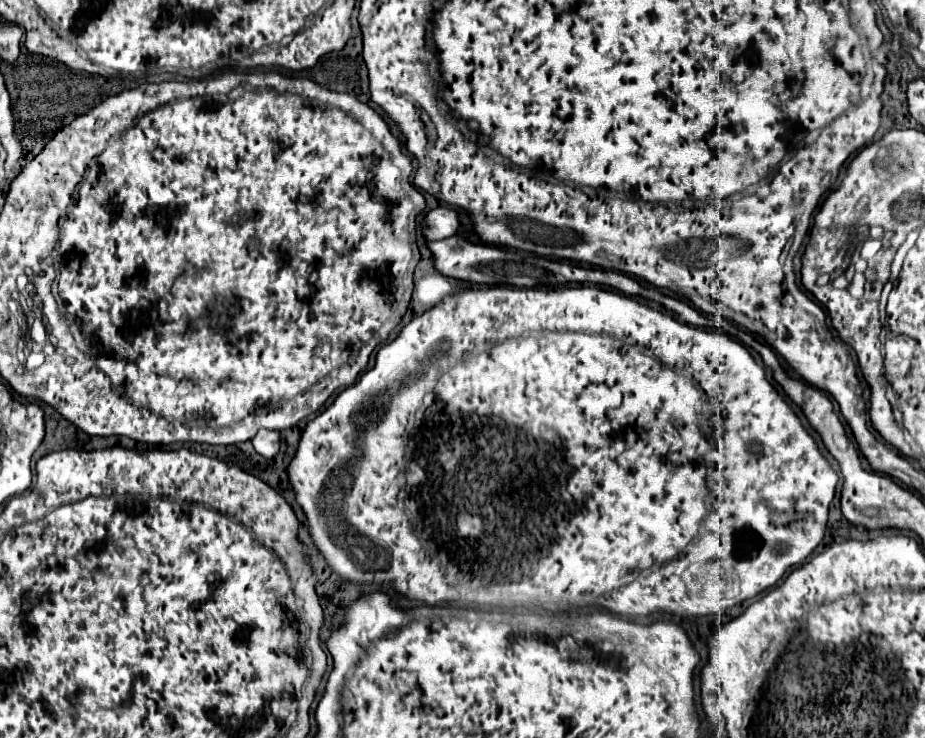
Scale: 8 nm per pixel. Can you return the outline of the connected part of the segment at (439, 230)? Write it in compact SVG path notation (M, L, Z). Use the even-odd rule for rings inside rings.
M448 207L432 209L424 219L424 235L428 241L452 237L458 233L458 227L460 227L458 211Z

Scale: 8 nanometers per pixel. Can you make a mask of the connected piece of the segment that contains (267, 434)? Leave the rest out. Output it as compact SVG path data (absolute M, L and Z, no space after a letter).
M260 429L256 433L256 437L252 439L252 445L254 445L258 455L262 455L266 459L272 459L278 453L278 449L280 449L280 433L278 431Z

